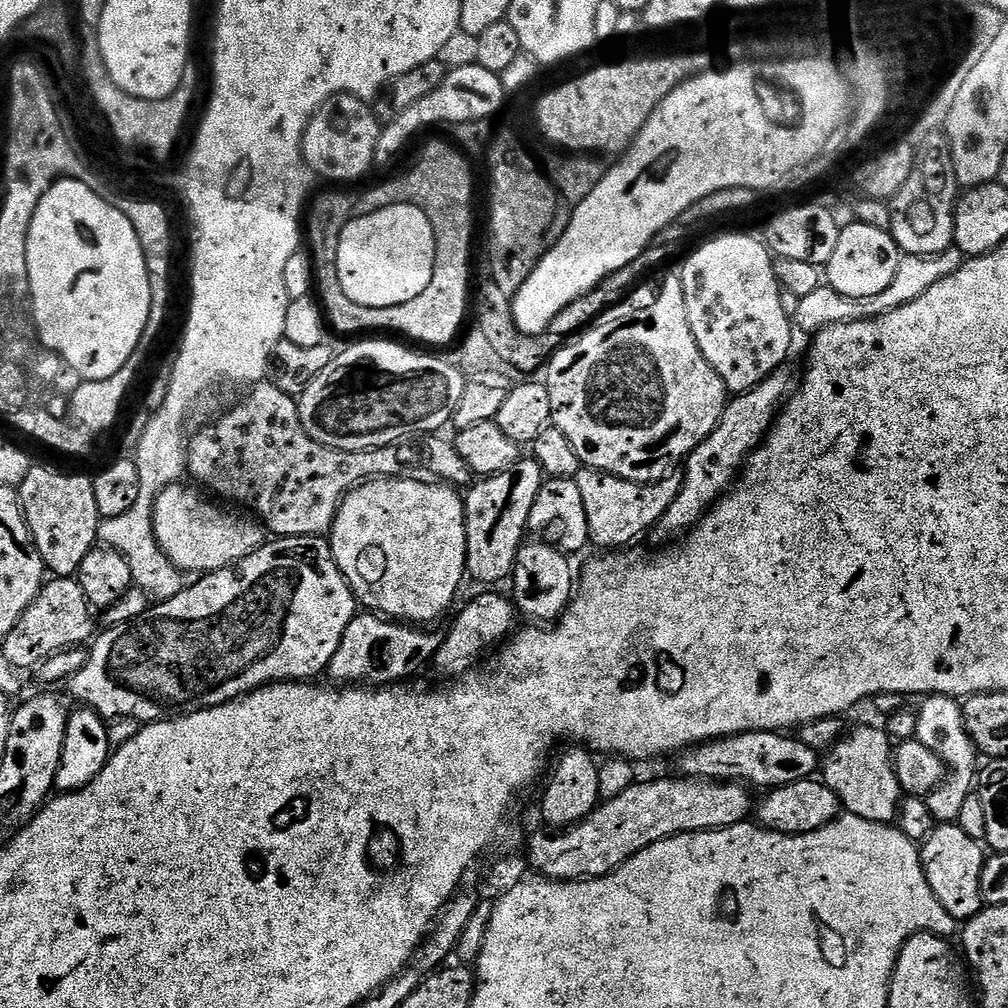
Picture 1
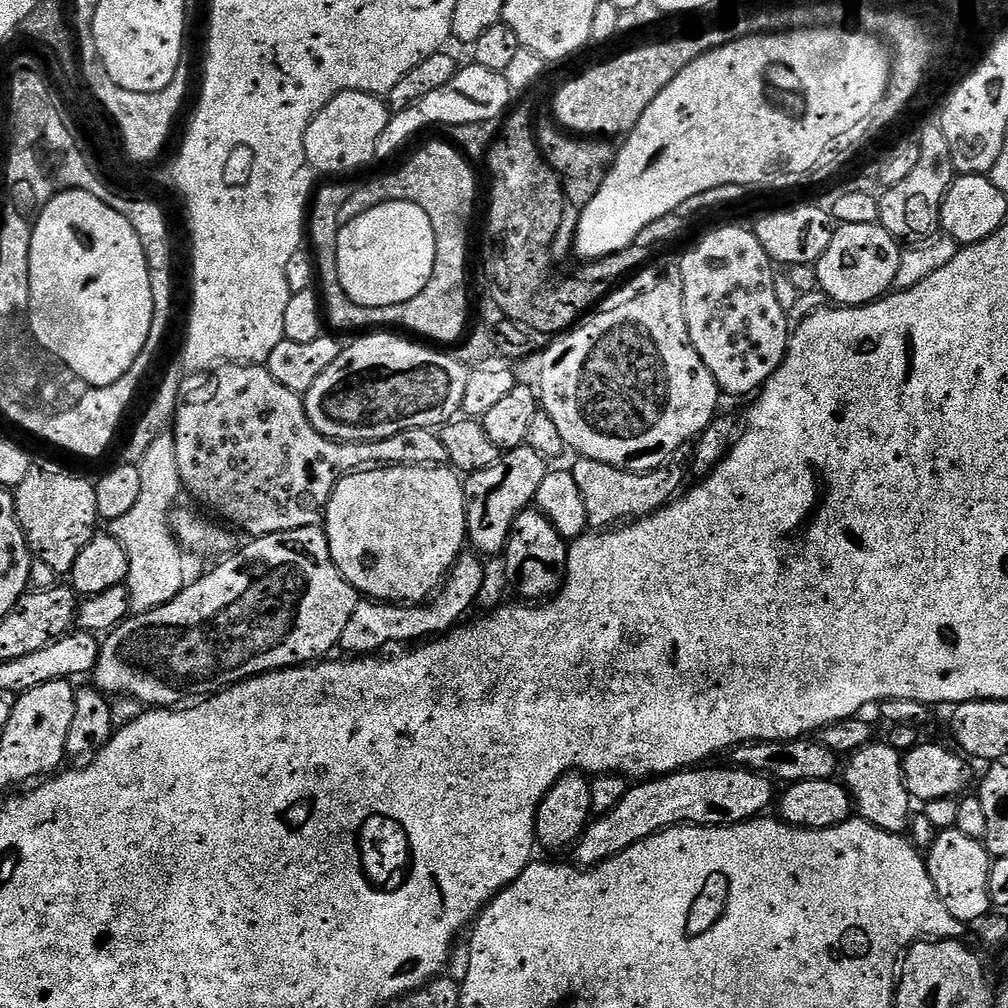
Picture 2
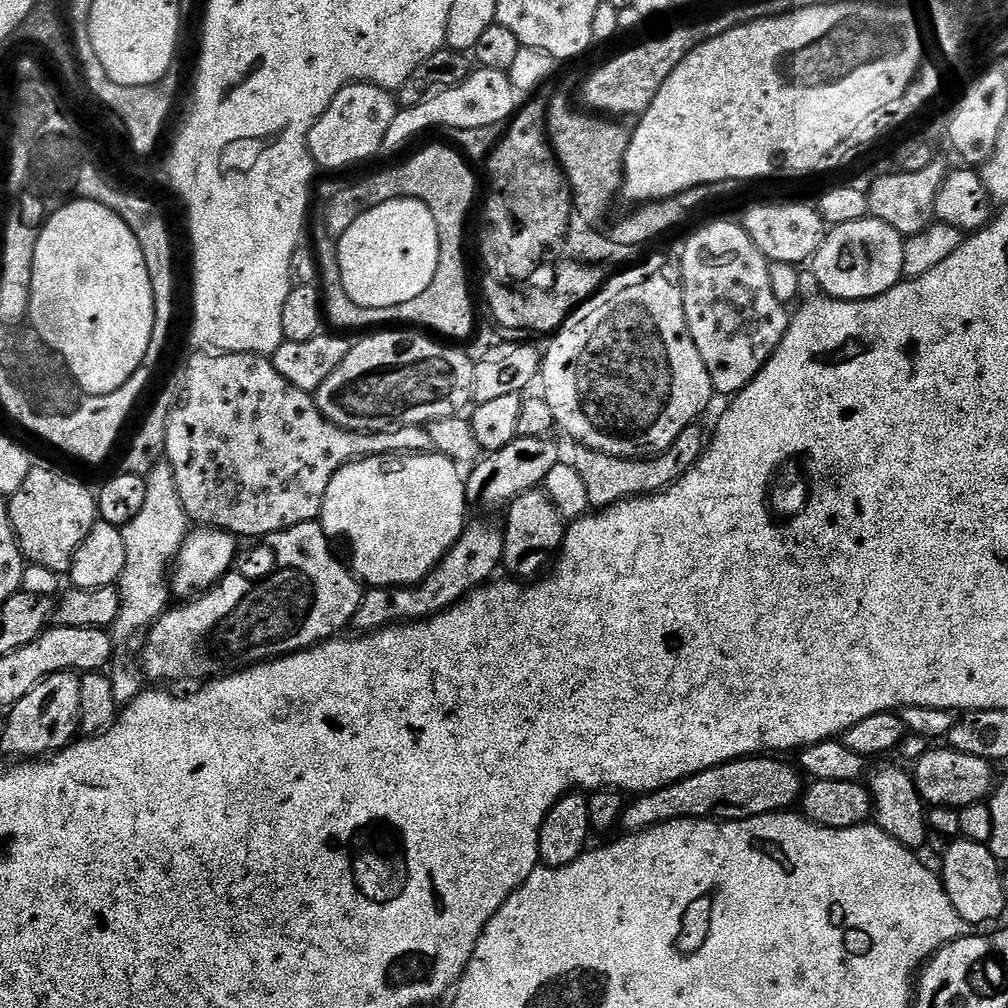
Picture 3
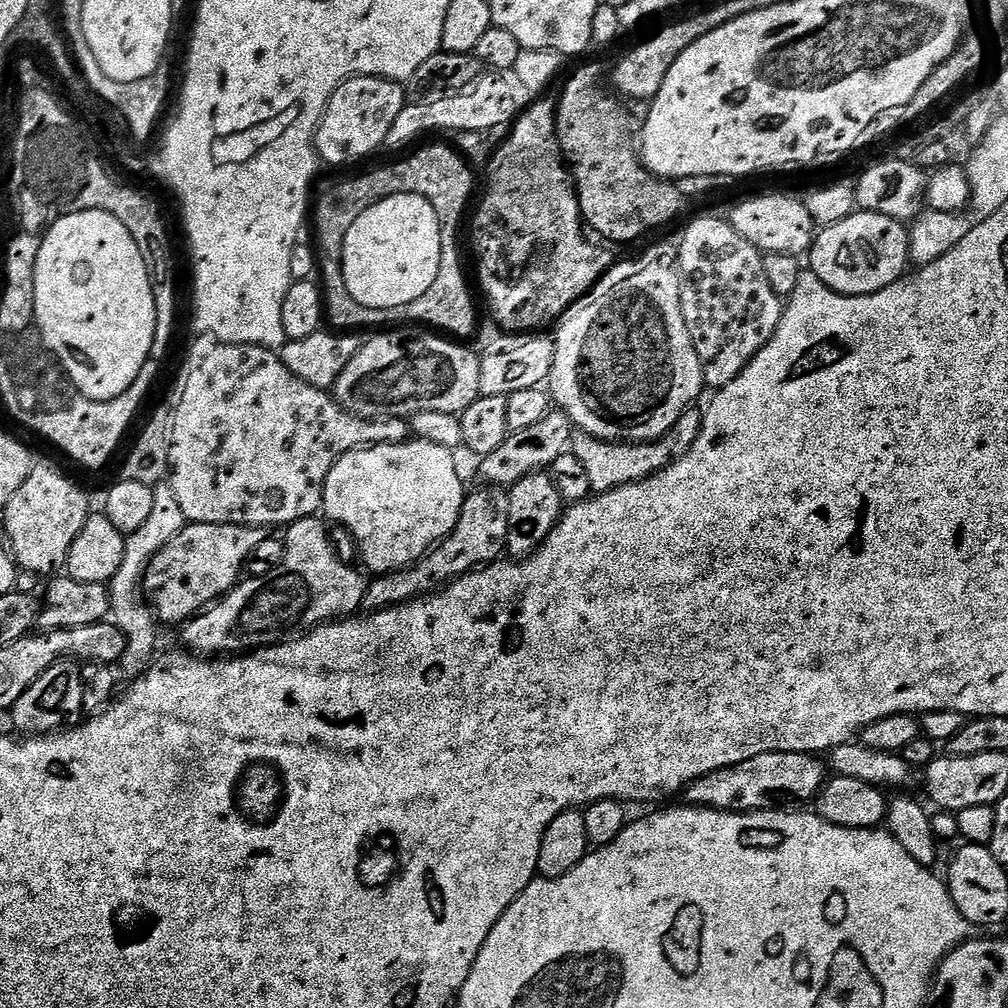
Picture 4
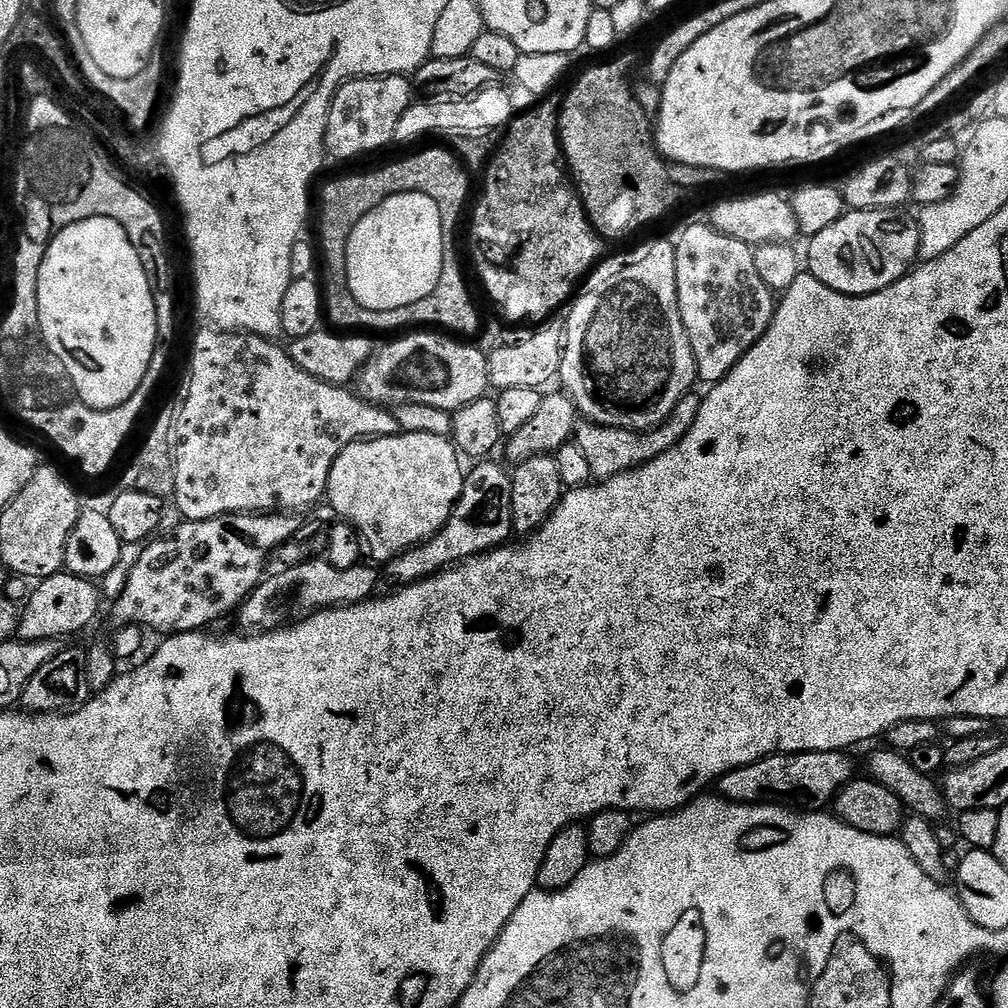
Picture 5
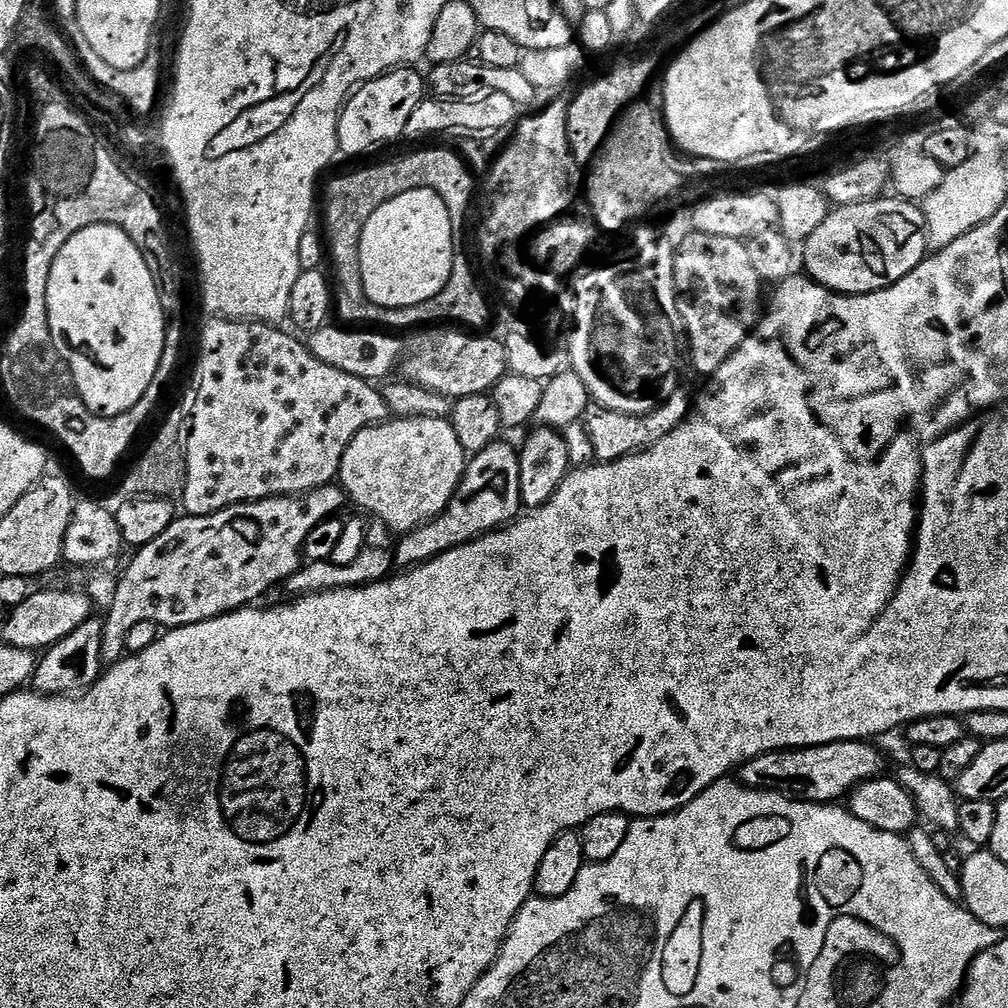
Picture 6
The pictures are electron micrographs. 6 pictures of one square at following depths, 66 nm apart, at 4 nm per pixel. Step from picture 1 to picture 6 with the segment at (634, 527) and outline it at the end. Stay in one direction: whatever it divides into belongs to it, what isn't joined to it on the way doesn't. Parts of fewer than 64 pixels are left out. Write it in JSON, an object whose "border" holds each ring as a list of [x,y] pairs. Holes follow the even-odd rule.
{"border":[[[684,386],[676,388],[674,394],[670,394],[670,398],[666,398],[658,407],[650,410],[650,414],[641,416],[618,414],[616,410],[606,410],[602,406],[589,403],[582,423],[586,434],[589,435],[590,446],[594,448],[596,460],[601,464],[609,464],[654,446],[654,442],[662,442],[662,438],[666,438],[670,430],[674,430],[682,421],[688,419],[688,414],[694,407],[694,396],[692,400],[686,388]]]}

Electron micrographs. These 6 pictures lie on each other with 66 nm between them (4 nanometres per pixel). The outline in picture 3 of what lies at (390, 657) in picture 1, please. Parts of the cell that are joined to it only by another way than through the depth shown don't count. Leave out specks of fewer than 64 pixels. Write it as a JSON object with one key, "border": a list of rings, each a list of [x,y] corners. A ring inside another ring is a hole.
{"border":[[[476,520],[467,525],[464,533],[454,542],[454,546],[442,558],[442,562],[426,579],[418,585],[410,588],[374,588],[369,587],[365,591],[360,608],[354,614],[351,622],[353,629],[357,633],[375,632],[377,628],[387,628],[390,624],[403,624],[405,622],[415,622],[427,620],[429,616],[437,616],[440,612],[445,612],[448,608],[453,608],[463,596],[468,596],[475,588],[489,583],[497,575],[496,571],[501,571],[504,563],[504,533],[492,524],[487,524],[484,520]]]}

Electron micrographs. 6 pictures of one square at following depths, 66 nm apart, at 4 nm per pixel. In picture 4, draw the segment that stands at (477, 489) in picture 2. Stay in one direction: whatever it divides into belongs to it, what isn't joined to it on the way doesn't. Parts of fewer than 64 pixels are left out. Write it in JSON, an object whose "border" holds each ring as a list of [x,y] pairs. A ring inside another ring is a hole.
{"border":[[[550,410],[542,422],[530,426],[530,430],[522,430],[508,435],[506,442],[494,450],[494,454],[483,457],[479,461],[481,481],[492,486],[511,486],[531,472],[542,472],[551,469],[552,463],[569,451],[572,442],[574,425],[565,412]]]}

